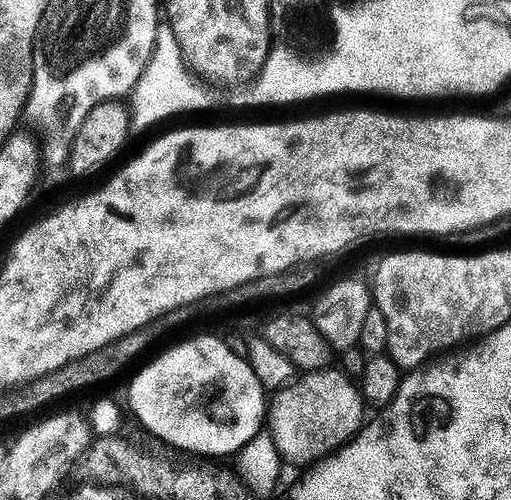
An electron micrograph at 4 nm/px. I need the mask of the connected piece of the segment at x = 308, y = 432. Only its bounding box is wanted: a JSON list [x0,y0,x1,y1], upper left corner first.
[269,371,365,466]

